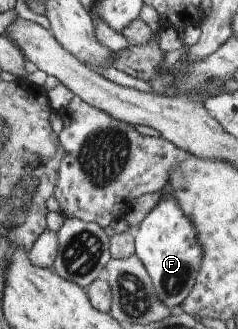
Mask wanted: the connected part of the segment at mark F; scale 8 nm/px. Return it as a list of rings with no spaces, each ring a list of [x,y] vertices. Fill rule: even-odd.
[[[162,191],[157,205],[132,232],[135,255],[144,263],[155,297],[166,308],[176,309],[190,292],[201,261],[201,246],[193,226],[181,213],[177,202]]]

